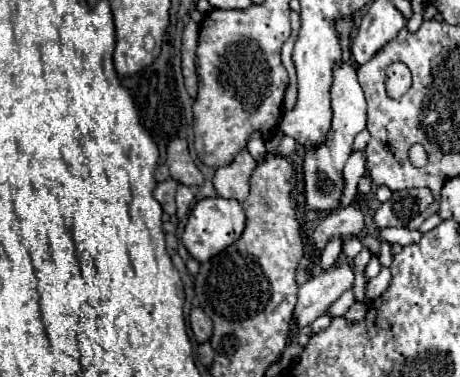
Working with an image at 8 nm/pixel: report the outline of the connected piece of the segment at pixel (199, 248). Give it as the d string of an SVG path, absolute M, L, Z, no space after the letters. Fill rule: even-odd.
M221 196L203 198L197 202L197 206L189 216L189 222L183 232L183 244L197 262L207 262L219 252L223 252L227 246L231 246L241 236L243 228L245 228L245 212L237 200L227 200Z

